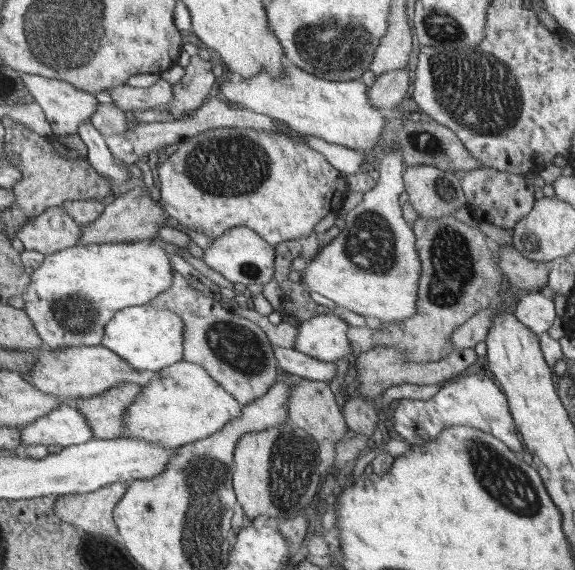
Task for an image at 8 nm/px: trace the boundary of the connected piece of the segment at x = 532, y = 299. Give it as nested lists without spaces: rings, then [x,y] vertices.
[[[541,291],[525,294],[517,303],[514,313],[519,323],[530,328],[538,336],[547,332],[557,317],[553,298],[543,296]]]

